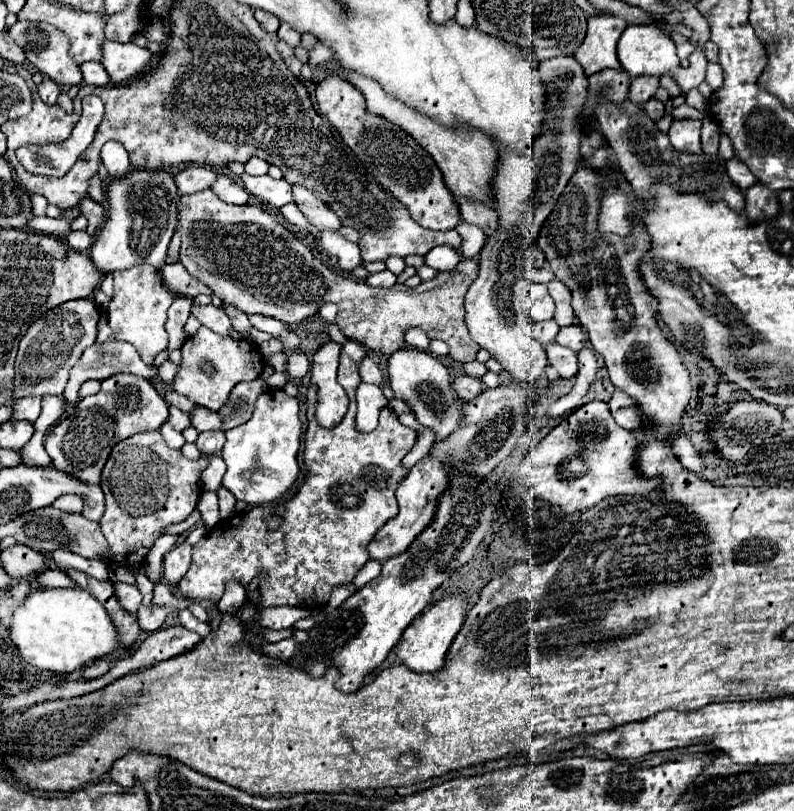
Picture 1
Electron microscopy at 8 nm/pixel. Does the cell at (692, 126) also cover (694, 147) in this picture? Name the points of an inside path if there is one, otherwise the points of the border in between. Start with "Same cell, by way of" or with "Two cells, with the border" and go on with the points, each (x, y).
Same cell, by way of (695, 146)

